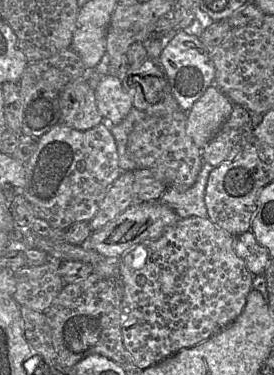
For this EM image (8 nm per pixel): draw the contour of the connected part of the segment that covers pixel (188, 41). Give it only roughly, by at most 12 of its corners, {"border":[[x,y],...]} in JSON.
{"border":[[179,30],[159,58],[180,110],[214,84],[200,38]]}

